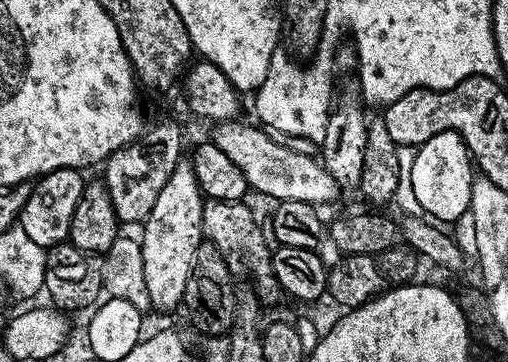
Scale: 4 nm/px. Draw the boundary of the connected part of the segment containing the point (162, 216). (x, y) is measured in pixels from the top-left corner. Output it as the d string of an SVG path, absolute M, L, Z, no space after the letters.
M182 161L171 173L155 209L151 209L148 219L144 220L145 232L139 235L143 249L143 274L147 276L147 293L153 307L161 311L173 311L182 306L185 298L187 277L193 268L193 255L197 246L203 242L201 229L201 208L203 196L201 186L193 172L193 164Z

